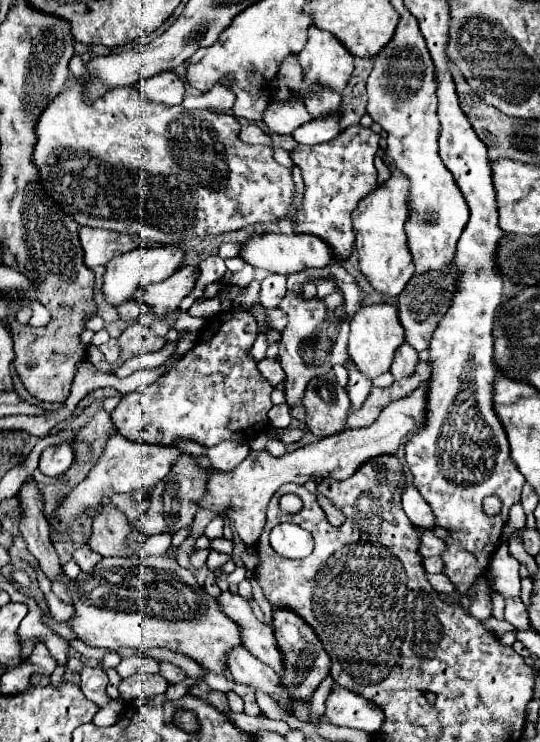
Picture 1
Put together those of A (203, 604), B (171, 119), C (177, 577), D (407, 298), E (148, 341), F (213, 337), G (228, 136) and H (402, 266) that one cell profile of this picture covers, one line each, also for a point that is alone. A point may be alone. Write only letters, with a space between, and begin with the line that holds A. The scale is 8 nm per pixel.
A C
B G
D
E
F
H

